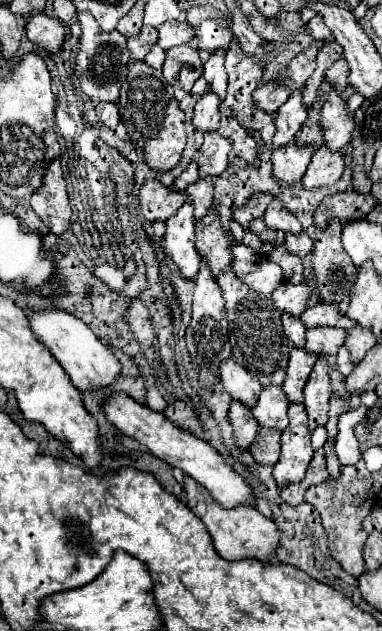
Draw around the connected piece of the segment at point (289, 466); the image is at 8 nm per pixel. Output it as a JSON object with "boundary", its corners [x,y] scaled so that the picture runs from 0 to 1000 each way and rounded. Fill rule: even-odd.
{"boundary":[[[759,640],[759,672],[738,685],[738,719],[717,739],[717,761],[728,777],[754,767],[775,767],[796,758],[796,748],[817,729],[812,685],[801,675],[801,650],[791,640]]]}

